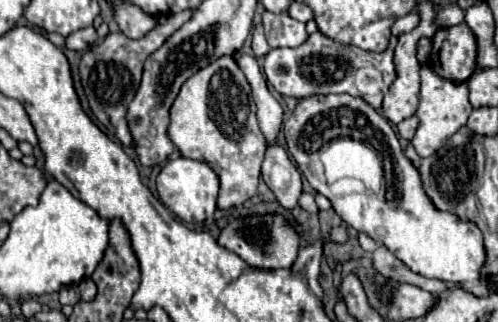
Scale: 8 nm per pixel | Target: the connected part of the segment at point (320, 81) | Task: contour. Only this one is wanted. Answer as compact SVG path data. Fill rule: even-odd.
M314 32L314 34L312 34L302 46L298 46L298 48L272 48L272 50L266 54L266 58L264 58L264 74L266 74L268 82L274 86L274 90L280 92L282 96L306 98L306 96L314 96L314 94L342 94L342 92L346 92L346 94L364 98L370 106L374 106L376 110L380 110L380 108L382 108L382 96L384 96L384 92L386 92L388 86L396 80L394 48L396 48L396 36L392 36L390 46L388 46L384 52L380 52L380 54L368 52L368 58L366 58L366 54L360 52L356 46L340 44L340 42L336 42L336 40L328 38L328 36L324 36L322 32ZM368 66L376 68L376 70L380 72L380 76L384 78L384 92L378 90L378 94L366 94L366 92L362 92L362 90L358 88L358 84L356 84L356 72L358 72L360 68L368 68Z

